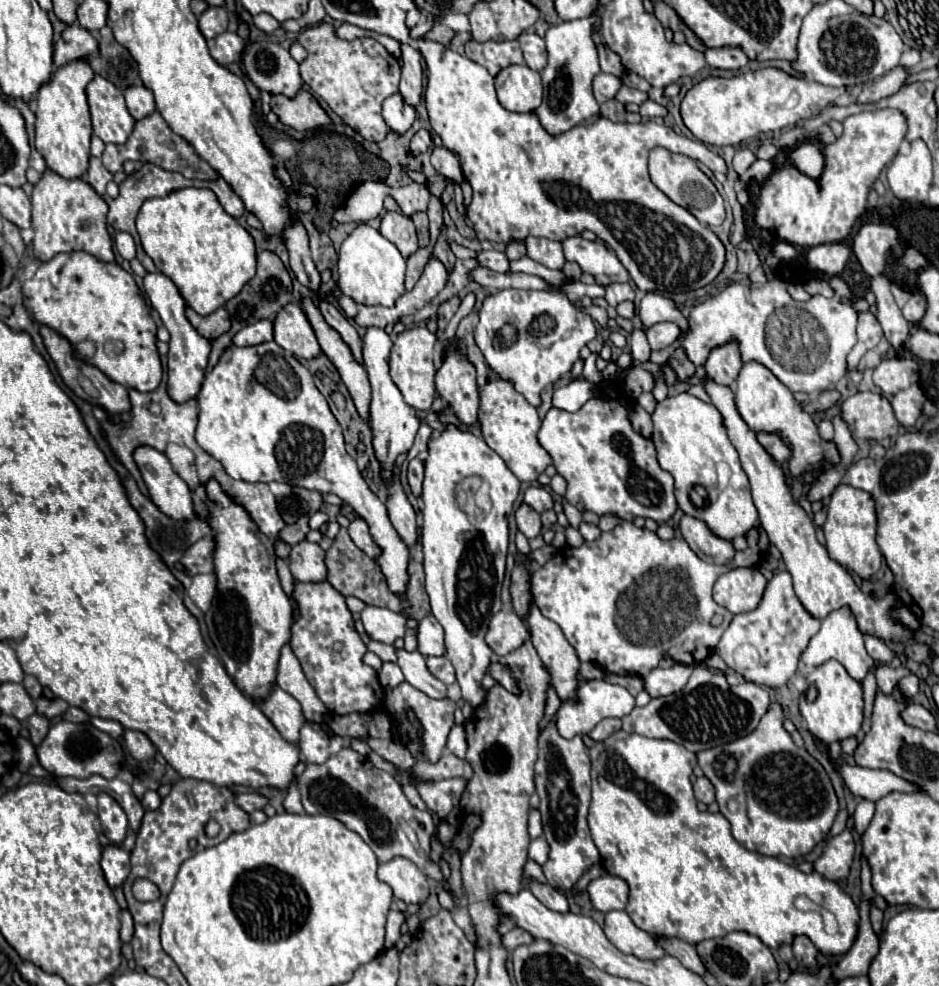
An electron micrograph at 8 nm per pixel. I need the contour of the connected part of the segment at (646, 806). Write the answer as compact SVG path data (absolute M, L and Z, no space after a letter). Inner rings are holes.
M624 730L614 732L604 742L592 742L584 736L592 758L590 814L588 826L596 848L600 850L602 866L608 874L628 882L628 904L624 912L630 920L652 938L680 938L690 944L698 944L708 938L726 936L734 930L744 930L758 936L770 950L778 950L782 944L792 944L796 936L806 936L828 958L846 954L858 936L858 906L834 880L822 878L816 870L810 874L800 872L796 866L768 858L758 852L750 852L740 846L732 832L730 822L718 812L700 812L692 792L690 776L698 764L698 756L688 752L682 744L646 738L640 734L628 734ZM796 896L806 896L820 908L832 912L838 922L836 934L824 932L822 912L802 912L794 906Z

